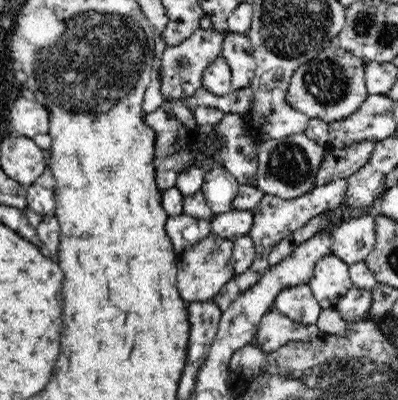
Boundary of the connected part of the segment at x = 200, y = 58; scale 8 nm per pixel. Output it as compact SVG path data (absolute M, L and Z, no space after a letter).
M199 28L187 40L175 46L165 46L159 49L158 58L161 63L161 76L159 77L160 90L165 102L179 102L183 98L193 96L197 90L203 88L202 72L208 64L222 53L222 44L227 31L223 33L213 31L213 28L203 30Z

